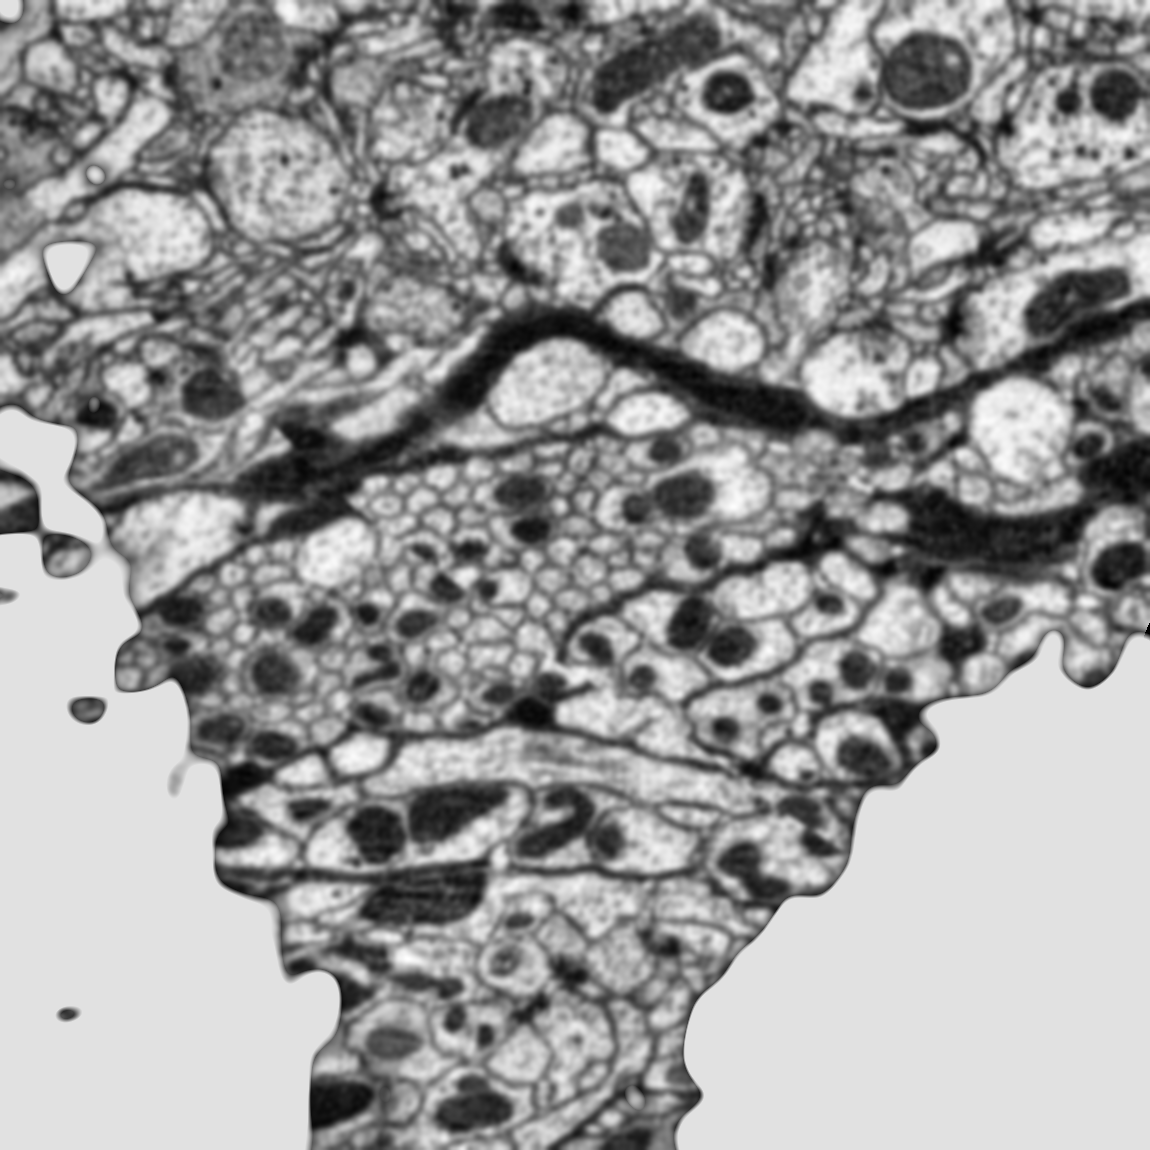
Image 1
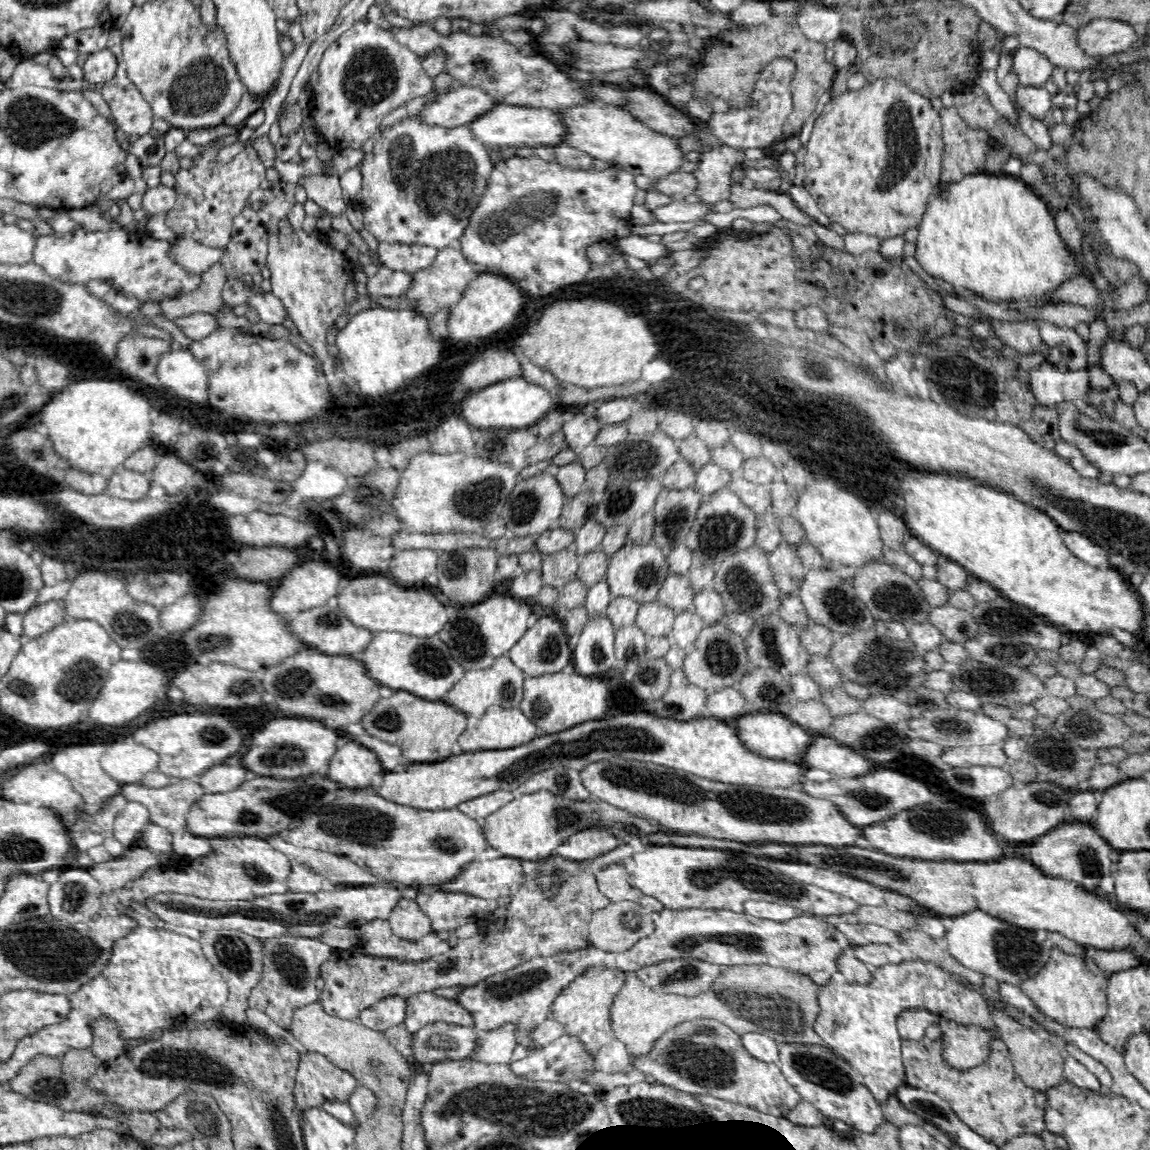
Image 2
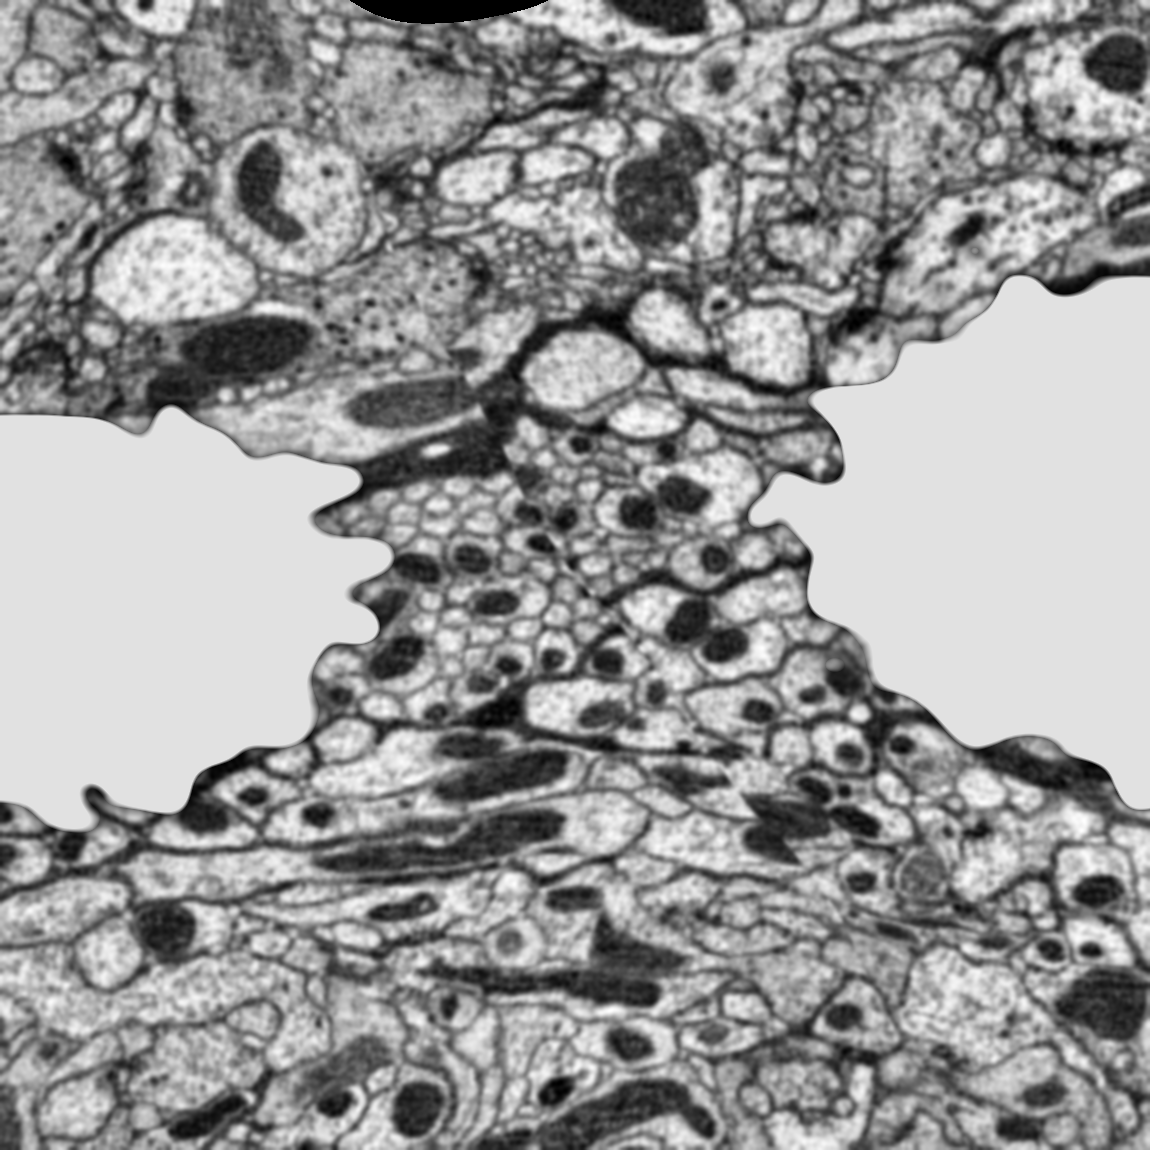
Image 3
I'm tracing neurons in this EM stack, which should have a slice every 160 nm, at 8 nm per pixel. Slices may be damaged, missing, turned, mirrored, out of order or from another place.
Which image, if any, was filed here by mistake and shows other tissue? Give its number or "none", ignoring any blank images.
none

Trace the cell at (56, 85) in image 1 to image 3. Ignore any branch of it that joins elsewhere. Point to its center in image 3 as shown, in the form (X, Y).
(34, 74)

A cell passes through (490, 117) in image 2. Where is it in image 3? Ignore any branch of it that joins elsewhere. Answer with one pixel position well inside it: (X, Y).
(547, 163)

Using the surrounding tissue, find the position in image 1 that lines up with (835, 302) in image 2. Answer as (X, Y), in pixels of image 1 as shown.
(316, 319)

